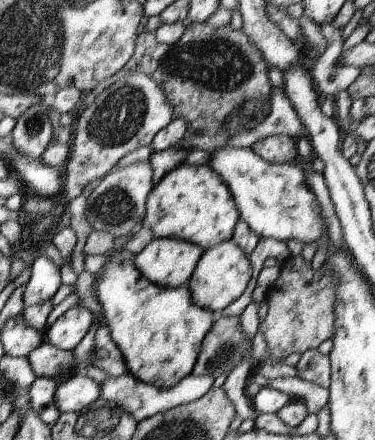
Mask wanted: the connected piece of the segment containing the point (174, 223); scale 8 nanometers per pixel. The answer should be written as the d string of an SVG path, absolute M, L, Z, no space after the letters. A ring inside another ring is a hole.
M181 164L173 172L161 178L159 184L151 190L145 204L143 224L147 224L153 232L153 240L181 240L199 246L203 252L229 242L233 238L235 224L239 220L239 212L227 186L221 182L217 174L209 166L187 166Z

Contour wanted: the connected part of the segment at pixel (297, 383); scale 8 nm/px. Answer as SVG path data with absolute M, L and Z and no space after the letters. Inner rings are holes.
M277 378L269 380L267 388L275 388L287 394L291 400L301 400L309 414L317 414L323 406L329 406L329 390L301 378Z

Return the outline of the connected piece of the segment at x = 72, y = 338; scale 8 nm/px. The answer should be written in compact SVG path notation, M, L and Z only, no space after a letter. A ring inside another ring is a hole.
M75 304L65 314L61 314L47 332L43 332L43 338L49 346L55 346L57 350L73 352L75 346L83 340L83 336L91 328L91 312L89 308L81 308Z

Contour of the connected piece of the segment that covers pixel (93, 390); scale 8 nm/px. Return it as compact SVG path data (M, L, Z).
M73 374L65 382L57 384L55 388L55 406L61 414L69 412L83 412L95 400L99 400L99 384L95 384L85 374Z

